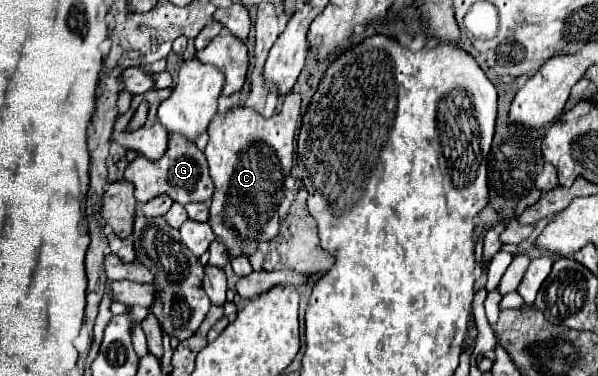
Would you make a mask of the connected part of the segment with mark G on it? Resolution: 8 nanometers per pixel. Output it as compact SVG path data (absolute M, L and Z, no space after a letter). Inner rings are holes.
M180 133L170 135L170 145L168 145L168 151L164 153L162 159L150 161L144 155L138 155L126 167L124 179L134 183L134 187L136 187L134 197L138 199L138 203L146 203L158 195L168 195L172 201L176 201L180 205L186 205L192 201L204 203L204 201L210 201L210 197L214 193L214 183L210 179L204 153L188 137L184 137Z

